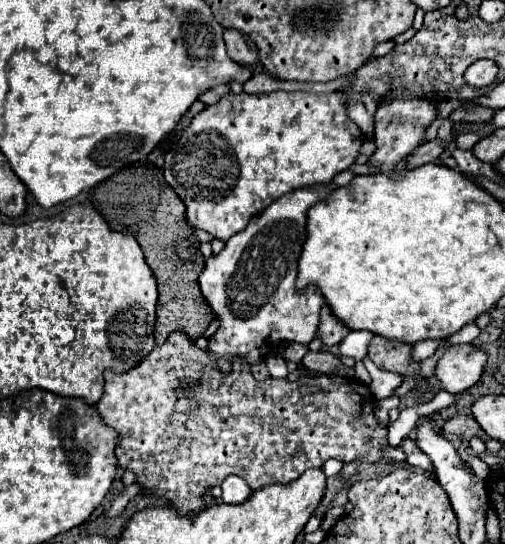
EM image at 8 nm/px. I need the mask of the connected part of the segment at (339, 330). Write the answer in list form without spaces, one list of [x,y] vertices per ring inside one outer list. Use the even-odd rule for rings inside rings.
[[[326,305],[322,307],[322,321],[318,327],[318,337],[324,341],[324,345],[336,345],[340,343],[346,335],[350,333],[350,329],[346,329],[346,325],[342,325],[342,321],[338,321],[338,317],[334,317],[334,313],[330,313],[330,309],[326,309]]]

